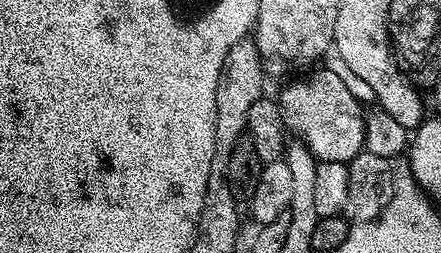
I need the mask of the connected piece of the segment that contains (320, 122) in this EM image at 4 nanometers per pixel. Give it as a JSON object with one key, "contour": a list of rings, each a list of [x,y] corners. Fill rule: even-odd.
{"contour":[[[334,70],[309,71],[307,78],[294,82],[280,97],[282,120],[285,129],[295,130],[300,137],[306,138],[304,145],[318,162],[345,162],[347,164],[361,152],[366,141],[366,120],[364,109],[358,103],[350,86]]]}

